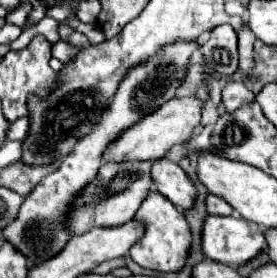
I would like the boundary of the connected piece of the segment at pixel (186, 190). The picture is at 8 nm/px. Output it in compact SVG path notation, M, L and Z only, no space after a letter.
M169 158L155 160L151 176L153 176L153 188L163 196L167 196L175 204L175 208L187 210L193 206L195 186L179 164L175 164Z

